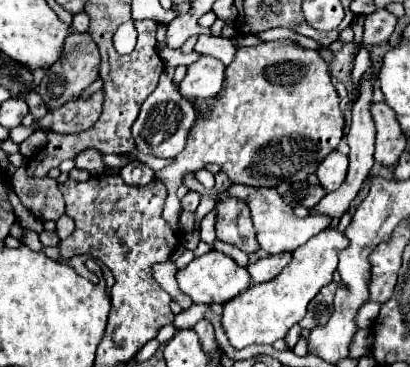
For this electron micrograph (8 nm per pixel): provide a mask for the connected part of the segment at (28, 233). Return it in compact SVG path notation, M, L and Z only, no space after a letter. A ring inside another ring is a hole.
M23 230L21 242L23 242L27 248L31 248L31 250L43 250L43 244L39 242L39 234L33 232L33 230Z

